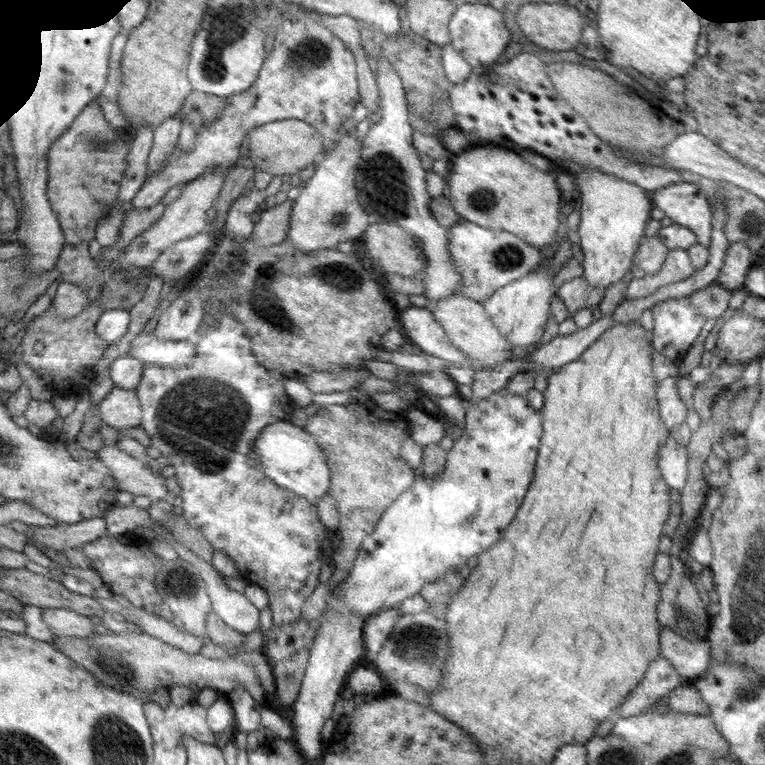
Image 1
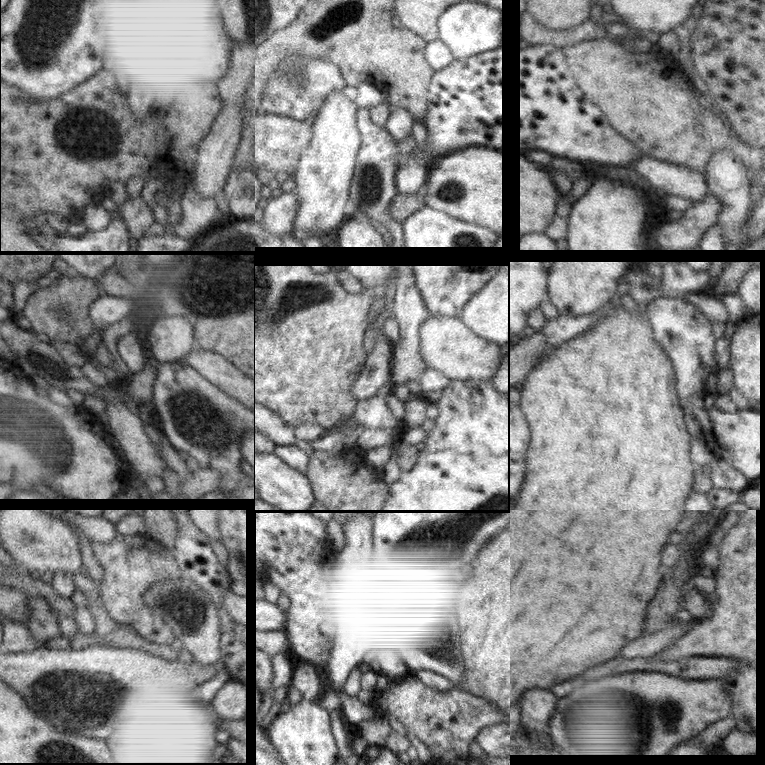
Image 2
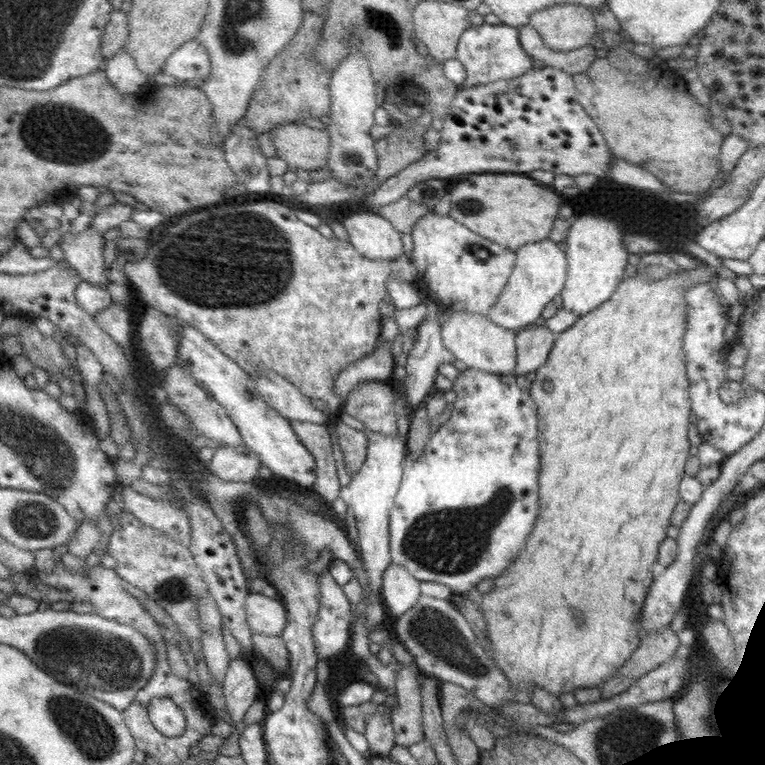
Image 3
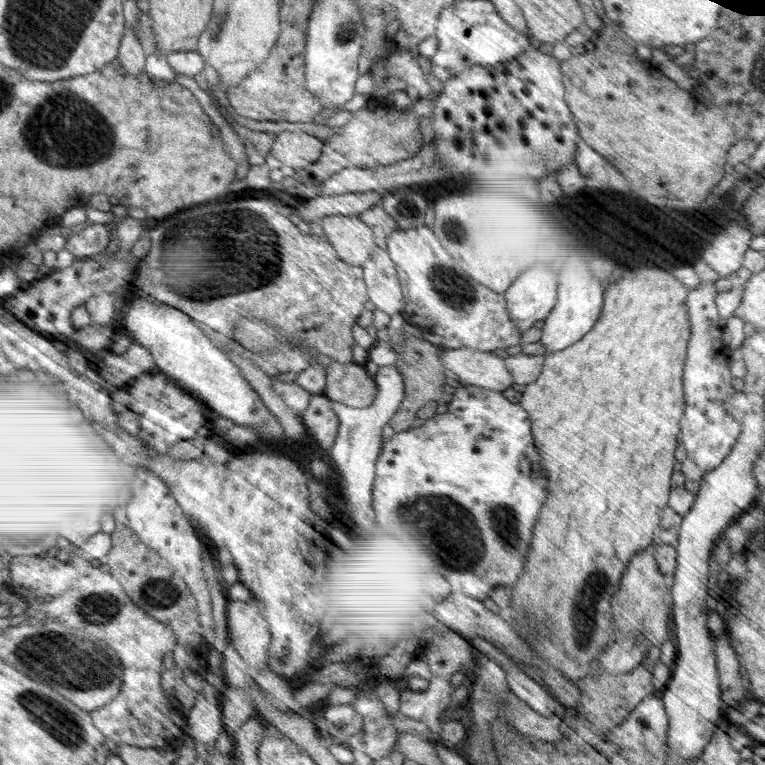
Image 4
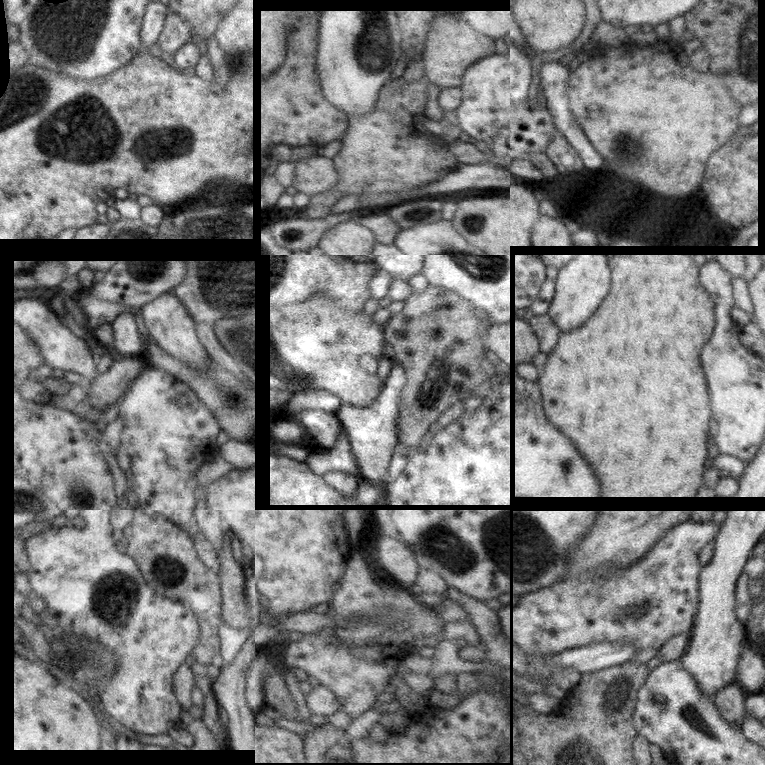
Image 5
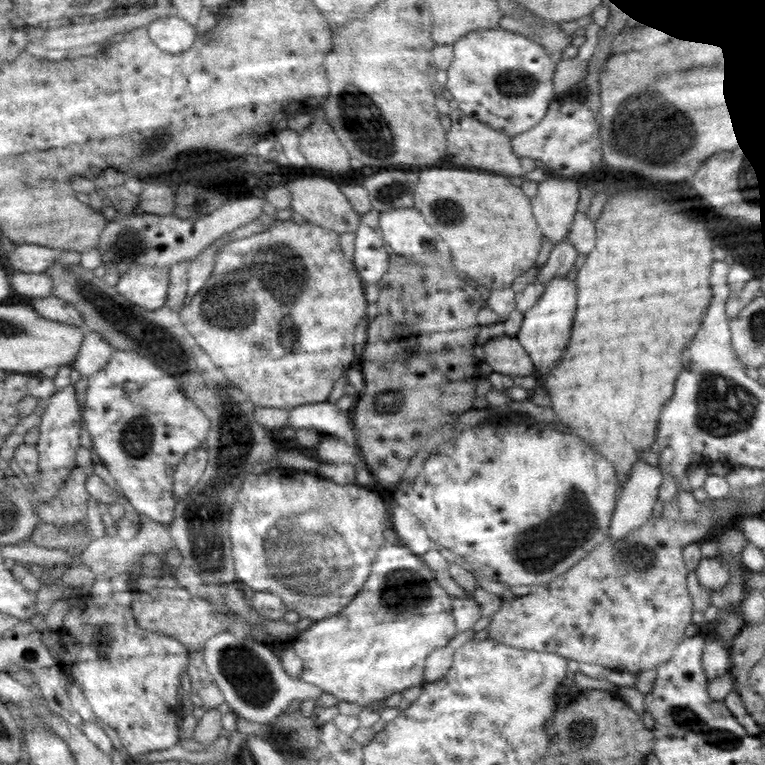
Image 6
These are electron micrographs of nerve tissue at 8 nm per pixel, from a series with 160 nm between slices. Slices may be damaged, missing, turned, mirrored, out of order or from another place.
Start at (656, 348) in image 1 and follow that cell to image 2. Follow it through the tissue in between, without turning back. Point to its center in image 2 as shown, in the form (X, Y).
(743, 439)

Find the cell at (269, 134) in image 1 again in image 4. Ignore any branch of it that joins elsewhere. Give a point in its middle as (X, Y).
(291, 150)

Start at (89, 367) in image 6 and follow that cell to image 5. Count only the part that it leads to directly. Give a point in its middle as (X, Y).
(125, 339)

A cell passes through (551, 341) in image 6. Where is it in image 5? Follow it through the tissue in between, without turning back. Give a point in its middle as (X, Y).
(580, 287)

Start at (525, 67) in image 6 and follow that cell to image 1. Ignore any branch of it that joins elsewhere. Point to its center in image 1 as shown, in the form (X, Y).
(477, 33)

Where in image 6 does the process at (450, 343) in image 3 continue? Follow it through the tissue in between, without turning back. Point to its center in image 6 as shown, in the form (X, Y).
(505, 355)

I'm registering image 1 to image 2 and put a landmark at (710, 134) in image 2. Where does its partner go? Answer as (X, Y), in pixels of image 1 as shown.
(706, 159)

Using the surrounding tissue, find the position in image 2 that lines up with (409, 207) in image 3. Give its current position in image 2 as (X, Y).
(383, 201)

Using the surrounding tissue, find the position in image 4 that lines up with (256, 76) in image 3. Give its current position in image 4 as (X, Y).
(245, 84)

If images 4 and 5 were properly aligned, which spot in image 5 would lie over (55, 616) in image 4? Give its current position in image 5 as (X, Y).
(75, 603)

